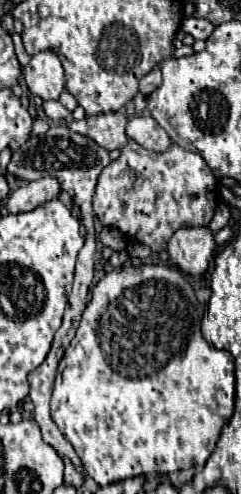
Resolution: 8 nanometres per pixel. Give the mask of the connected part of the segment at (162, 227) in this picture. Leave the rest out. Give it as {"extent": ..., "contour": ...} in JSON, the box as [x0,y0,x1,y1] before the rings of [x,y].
{"extent":[94,141,218,251],"contour":[[[136,141],[122,147],[122,155],[98,177],[94,213],[104,227],[116,227],[130,239],[148,245],[152,251],[166,249],[168,239],[182,225],[208,225],[218,203],[216,177],[206,161],[178,143],[166,151],[148,151]]]}

